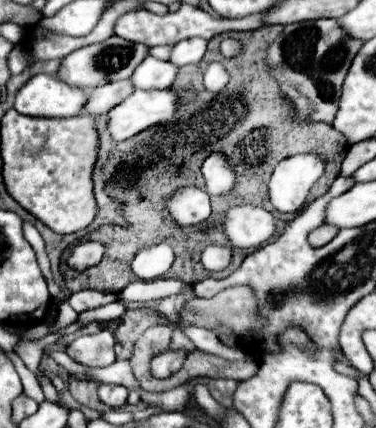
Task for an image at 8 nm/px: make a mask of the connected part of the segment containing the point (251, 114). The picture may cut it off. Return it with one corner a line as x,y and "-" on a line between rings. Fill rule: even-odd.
282,24
276,26
264,26
260,30
252,32
226,32
218,34
210,40
208,50
204,58
198,64
190,64
180,68
178,72
178,86
190,86
194,90
194,100
188,106
180,106
176,120
148,128
134,138
128,138
126,142
116,144
106,168
106,192
114,196
114,200
124,204
124,218
126,226
102,226
96,232
92,232
92,238
102,240
106,244
106,254
98,266
92,266
88,270
72,270
67,266
67,258
70,249
61,257
61,271
66,280
66,286
70,292
80,292
86,288
100,290
100,292
120,292
130,282
138,280
130,268
136,252
140,248
146,248
156,242
168,242
174,248
176,260
174,266
168,270
168,278
176,276
182,278
188,284
196,284
204,278
224,278
230,272
238,268
238,264
244,260
248,250
234,250
234,262
222,270
222,272
210,272
200,264
200,254
210,244
226,244
224,236
224,212
230,206
240,204
254,204
270,210
276,214
274,206
270,206
268,200
268,180
274,172
274,166
292,154
300,152
312,152
318,154
326,162
324,176
312,186
312,192
308,196
308,202
316,200
318,196
326,194
332,180
340,174
340,164
348,152
348,142
338,134
330,124
322,122
298,122
294,118
294,106
282,98
282,92
278,90
278,82
270,78
270,68
266,62
266,54
270,48
270,42
284,30
-
224,38
238,38
244,40
246,52
238,58
226,60
220,54
220,42
-
210,62
222,62
230,72
230,82
226,90
214,94
208,92
202,84
204,70
-
216,150
224,152
228,156
230,166
238,174
238,186
234,186
232,192
224,196
212,198
212,222
202,222
198,226
182,226
176,224
166,208
166,198
176,188
182,186
204,186
200,166
206,160
206,156
-
180,234
182,234
182,252
180,252

